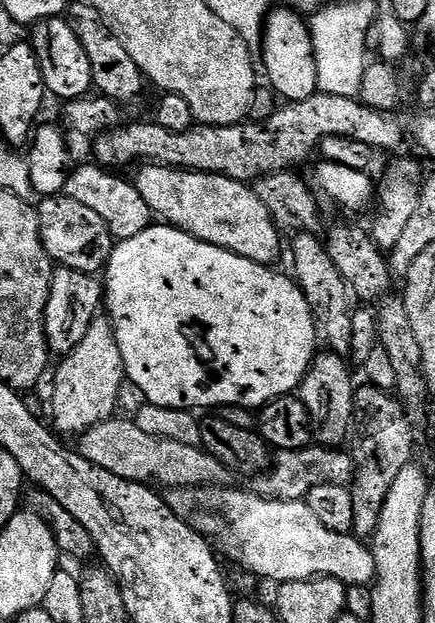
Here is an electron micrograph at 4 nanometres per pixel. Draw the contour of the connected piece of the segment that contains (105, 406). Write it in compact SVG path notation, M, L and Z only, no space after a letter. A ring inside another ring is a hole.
M103 315L96 317L85 339L81 339L81 344L73 347L73 351L60 361L63 362L55 373L55 386L51 389L50 420L54 428L60 434L82 435L97 423L112 420L125 386L125 374L121 349L117 347L110 320Z

